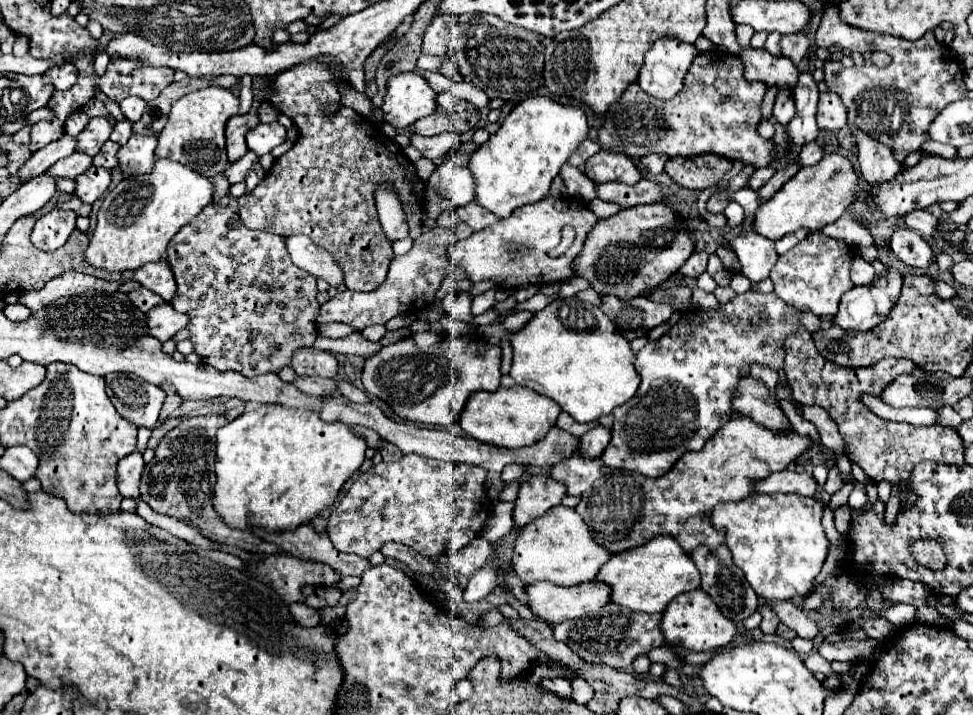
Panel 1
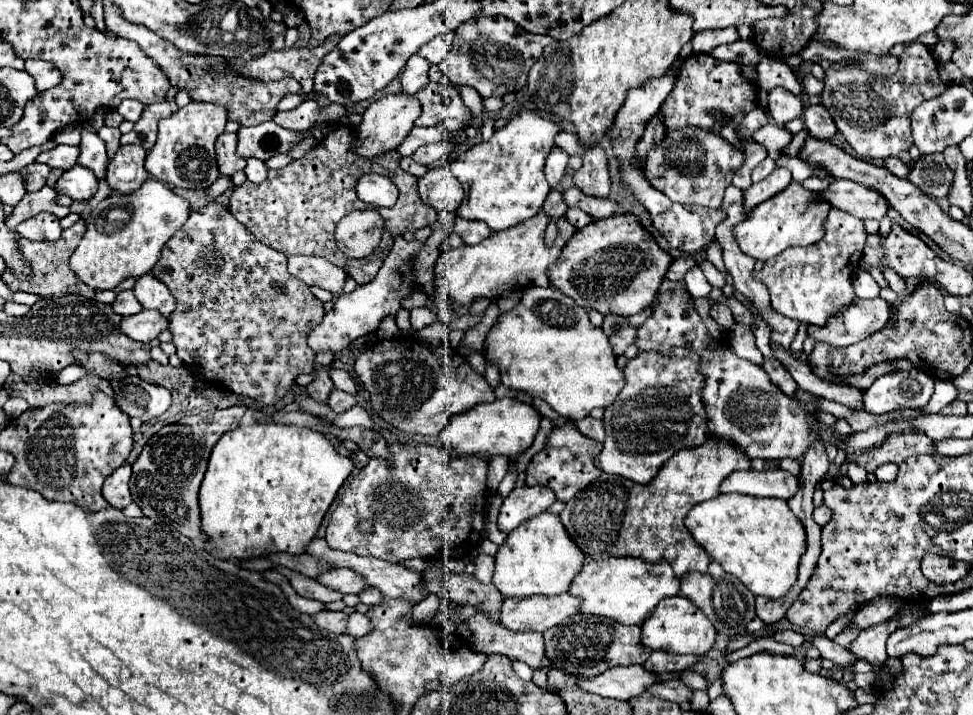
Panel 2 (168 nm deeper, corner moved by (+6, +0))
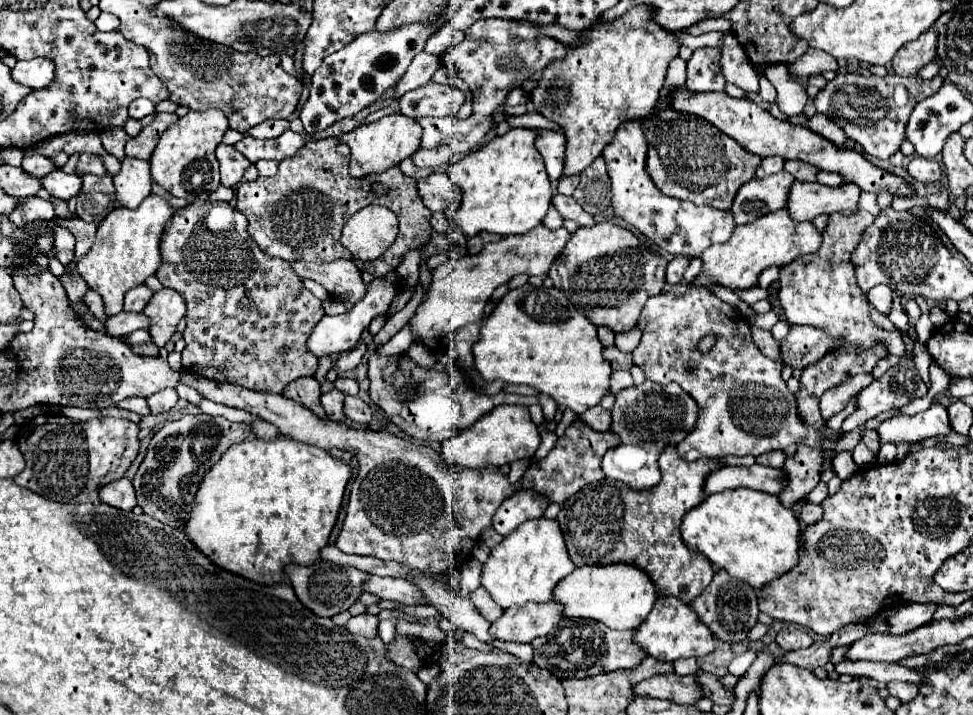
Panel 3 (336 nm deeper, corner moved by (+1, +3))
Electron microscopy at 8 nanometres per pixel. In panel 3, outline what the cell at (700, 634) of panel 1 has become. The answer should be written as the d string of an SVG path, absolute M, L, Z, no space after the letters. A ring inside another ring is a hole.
M660 596L656 600L648 618L636 628L634 642L642 646L648 656L654 656L658 660L668 660L668 662L674 662L678 658L690 658L690 656L700 658L714 652L712 630L704 622L700 622L700 618L690 608L690 604L672 596Z

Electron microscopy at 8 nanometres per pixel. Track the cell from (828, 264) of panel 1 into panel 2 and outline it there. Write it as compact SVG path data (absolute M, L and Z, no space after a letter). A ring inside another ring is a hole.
M831 209L825 219L825 235L821 241L809 247L793 247L763 265L759 273L753 271L753 279L763 281L769 287L771 307L777 313L783 313L789 319L809 325L825 325L841 309L851 305L855 299L853 293L853 275L859 267L859 259L865 247L865 225L861 219Z

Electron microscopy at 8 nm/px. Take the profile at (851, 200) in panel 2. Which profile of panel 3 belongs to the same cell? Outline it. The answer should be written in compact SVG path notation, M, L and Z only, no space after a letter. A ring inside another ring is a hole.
M794 182L788 196L788 210L792 220L804 222L814 220L820 214L832 212L854 212L858 210L860 188L856 184L840 184L836 188L822 184Z

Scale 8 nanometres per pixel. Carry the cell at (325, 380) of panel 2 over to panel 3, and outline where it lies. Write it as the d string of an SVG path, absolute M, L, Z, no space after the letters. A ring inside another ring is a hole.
M330 390L330 392L322 394L322 396L320 396L320 402L322 402L322 406L324 406L324 410L326 410L326 416L328 416L330 420L334 420L334 422L346 420L344 410L342 410L344 394L342 394L340 390Z

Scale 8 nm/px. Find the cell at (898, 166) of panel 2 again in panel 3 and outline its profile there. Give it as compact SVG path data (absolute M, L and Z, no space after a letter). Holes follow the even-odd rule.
M914 158L908 166L910 170L910 176L914 176L916 180L928 184L928 182L934 182L940 178L940 166L934 162L934 160L924 160L924 158Z

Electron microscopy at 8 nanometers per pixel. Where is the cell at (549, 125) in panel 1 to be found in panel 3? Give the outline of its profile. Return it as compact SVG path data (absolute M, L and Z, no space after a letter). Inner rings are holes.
M512 128L448 168L448 176L464 192L458 207L450 205L444 211L451 230L458 227L466 236L482 230L508 236L526 234L542 222L552 200L552 184L536 148L536 136L538 130Z

